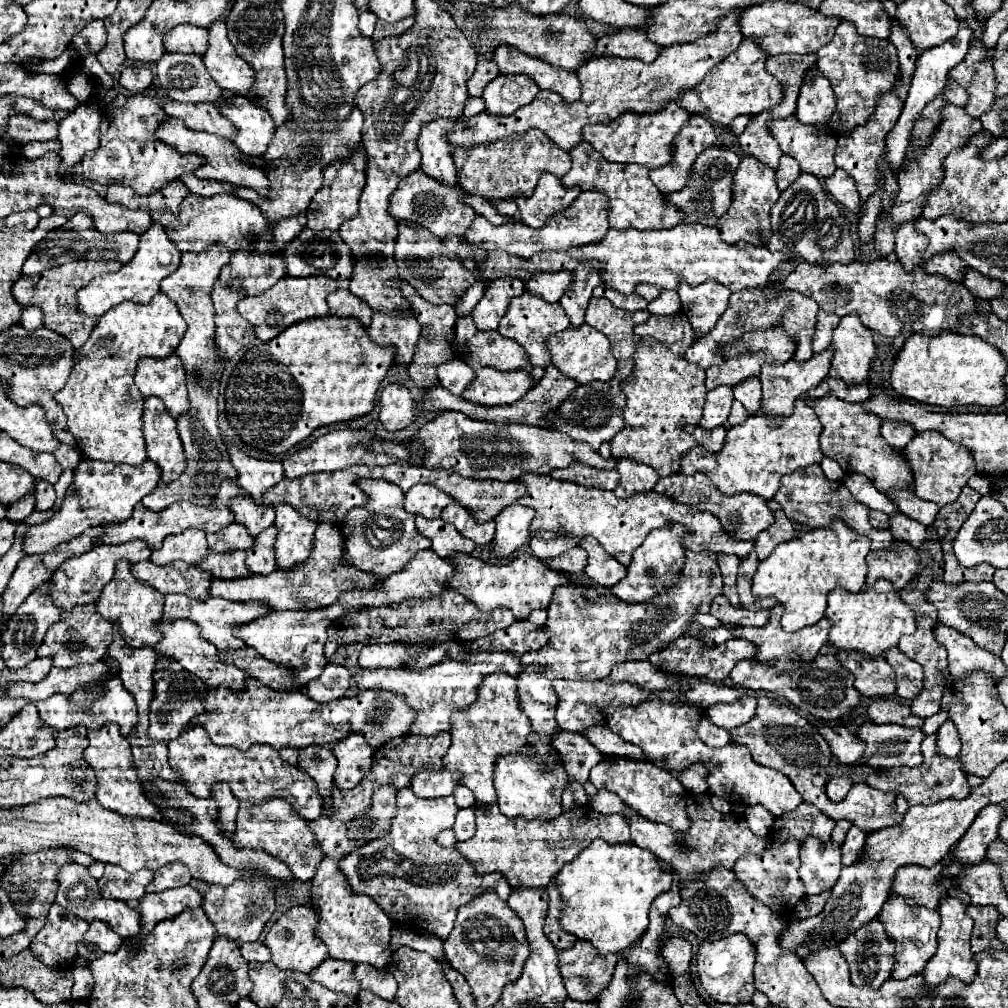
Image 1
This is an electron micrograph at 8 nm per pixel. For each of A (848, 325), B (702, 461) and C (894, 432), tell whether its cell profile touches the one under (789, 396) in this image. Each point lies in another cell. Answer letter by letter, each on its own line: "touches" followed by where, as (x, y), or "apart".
A: touches (831, 359)
B: touches (793, 407)
C: apart

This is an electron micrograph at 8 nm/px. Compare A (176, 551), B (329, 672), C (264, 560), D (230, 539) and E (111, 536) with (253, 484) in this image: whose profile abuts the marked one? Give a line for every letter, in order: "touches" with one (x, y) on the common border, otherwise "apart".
A: apart
B: apart
C: apart
D: apart
E: touches (243, 488)

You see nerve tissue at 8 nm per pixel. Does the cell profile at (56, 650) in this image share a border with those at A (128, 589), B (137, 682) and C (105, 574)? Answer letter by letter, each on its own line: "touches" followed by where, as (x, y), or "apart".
A: touches (103, 617)
B: touches (111, 642)
C: touches (78, 604)

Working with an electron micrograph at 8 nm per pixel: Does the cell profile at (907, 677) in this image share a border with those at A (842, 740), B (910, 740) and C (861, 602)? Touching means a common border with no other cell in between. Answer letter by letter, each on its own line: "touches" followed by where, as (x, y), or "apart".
A: apart
B: apart
C: touches (888, 648)

